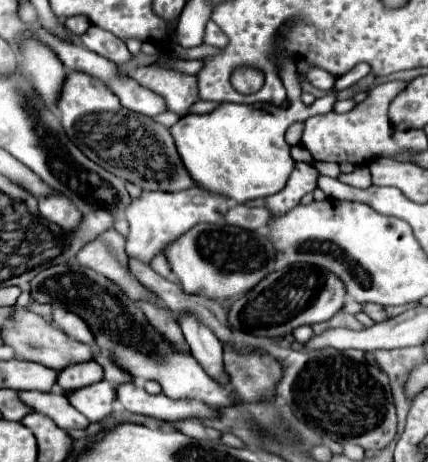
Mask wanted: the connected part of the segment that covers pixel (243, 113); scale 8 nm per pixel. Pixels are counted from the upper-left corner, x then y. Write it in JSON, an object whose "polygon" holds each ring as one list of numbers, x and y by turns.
{"polygon":[[277,57,277,65,287,91,289,107,275,107,265,103,255,103,255,105,223,103,211,113,187,115,169,129,179,149,179,157,185,163,185,169,191,175,191,179,207,187,209,191,219,191,227,195,235,203,245,203,251,199,279,193,287,183,291,167,295,165,289,153,291,145,287,145,285,141,287,127,295,121,305,121,317,113,333,111,337,93,371,73,371,67,367,63,359,63,347,75,337,77,337,83,333,85,331,93,317,99,311,107,303,107,295,59]]}

